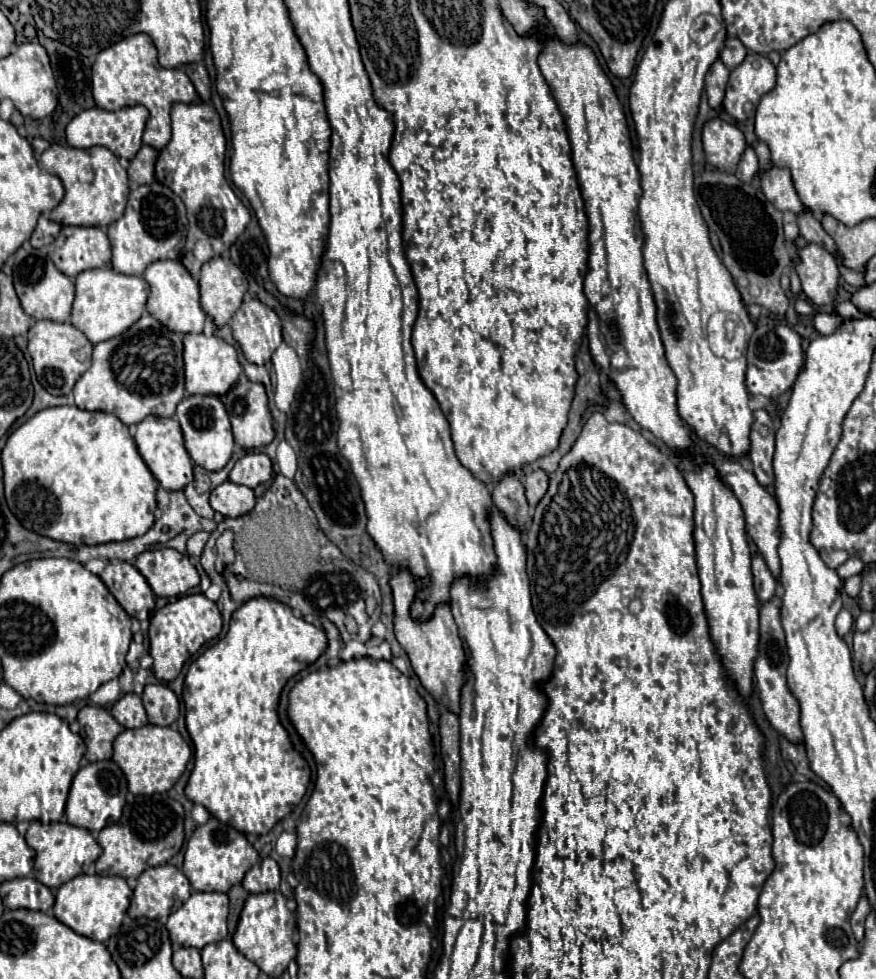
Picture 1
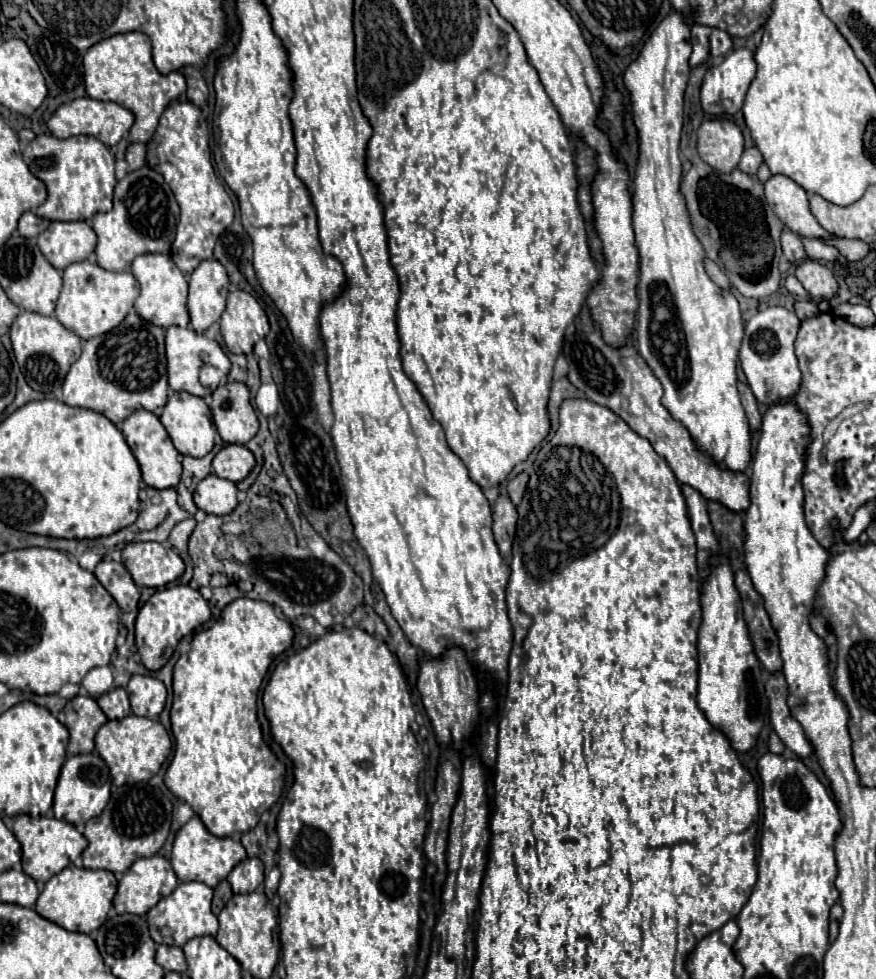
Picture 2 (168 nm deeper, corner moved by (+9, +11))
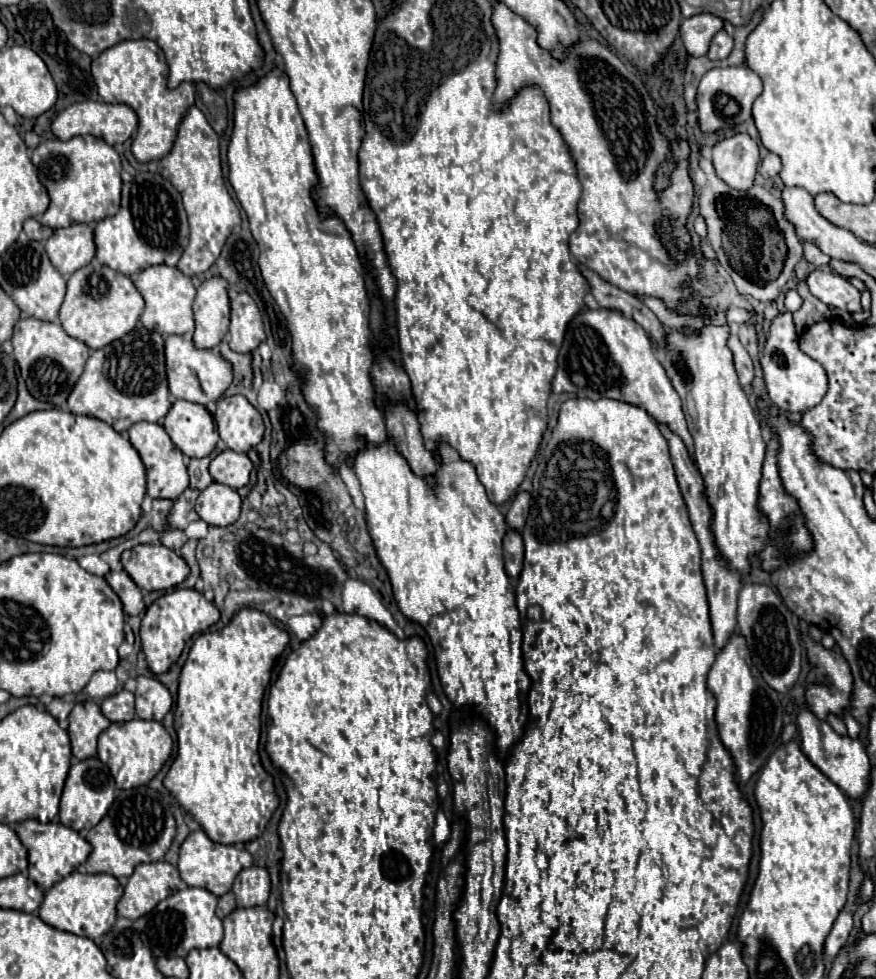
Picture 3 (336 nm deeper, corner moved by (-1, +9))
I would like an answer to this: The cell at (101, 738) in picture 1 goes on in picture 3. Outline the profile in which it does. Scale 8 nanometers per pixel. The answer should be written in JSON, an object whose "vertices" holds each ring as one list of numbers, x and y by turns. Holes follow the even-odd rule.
{"vertices":[[92,700,78,702,70,712,70,742,72,754,78,760,86,760,96,756,96,742,100,732,104,732,112,722,100,712,100,706]]}

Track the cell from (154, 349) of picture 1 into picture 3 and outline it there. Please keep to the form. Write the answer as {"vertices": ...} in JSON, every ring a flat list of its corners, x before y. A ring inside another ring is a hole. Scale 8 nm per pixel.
{"vertices":[[142,324,120,340,94,350,68,396,68,408,72,414,100,418,114,426,116,432,124,432,142,420,162,422,170,406,164,338,154,330,146,330]]}

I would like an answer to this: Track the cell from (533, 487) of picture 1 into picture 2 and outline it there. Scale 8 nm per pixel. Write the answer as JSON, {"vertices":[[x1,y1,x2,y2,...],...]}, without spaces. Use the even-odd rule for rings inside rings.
{"vertices":[[518,474,508,482,508,496,510,496,512,504,520,504,522,494,526,490,526,482,528,482,528,474]]}

